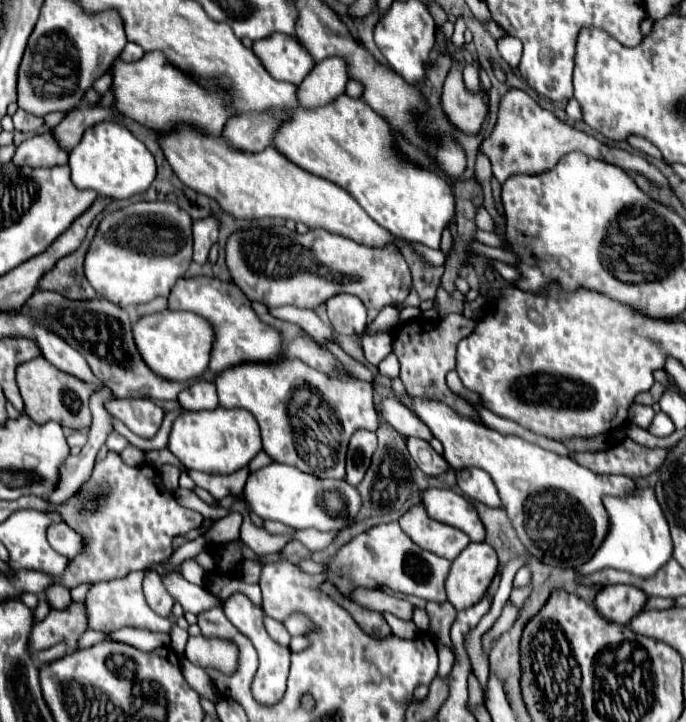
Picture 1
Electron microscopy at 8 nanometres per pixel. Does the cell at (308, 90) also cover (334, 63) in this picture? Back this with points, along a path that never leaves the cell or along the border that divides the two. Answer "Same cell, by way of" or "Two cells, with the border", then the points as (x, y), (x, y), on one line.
Same cell, by way of (326, 77)

